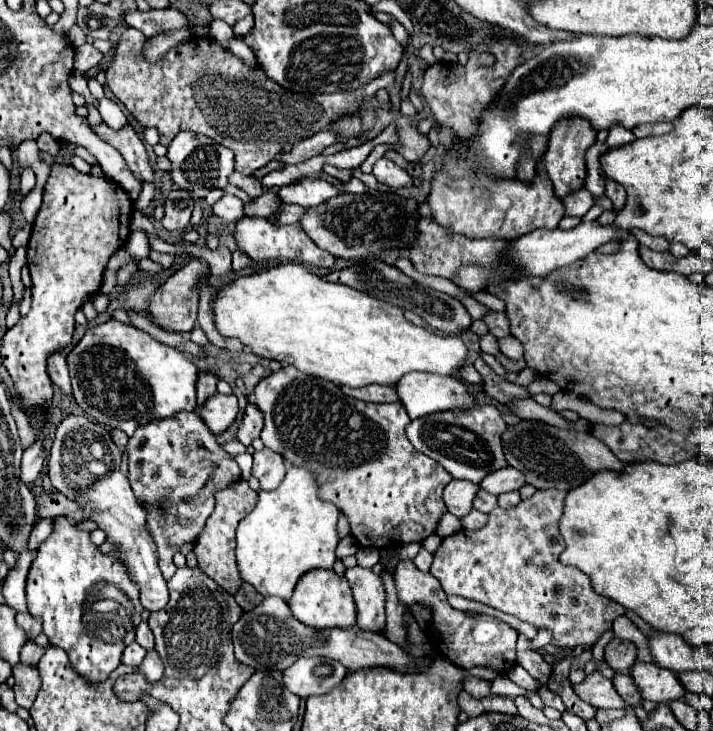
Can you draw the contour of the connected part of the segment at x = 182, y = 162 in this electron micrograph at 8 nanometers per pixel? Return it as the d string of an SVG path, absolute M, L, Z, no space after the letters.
M180 132L168 146L166 154L172 162L172 180L178 188L188 190L194 198L206 198L206 194L214 188L226 188L228 176L234 172L234 152L226 146L220 146L208 136L194 132Z

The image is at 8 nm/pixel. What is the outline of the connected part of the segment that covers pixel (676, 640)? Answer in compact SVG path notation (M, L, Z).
M652 630L652 634L648 636L648 650L654 662L662 668L668 668L672 672L694 670L692 646L686 644L680 634L666 634Z

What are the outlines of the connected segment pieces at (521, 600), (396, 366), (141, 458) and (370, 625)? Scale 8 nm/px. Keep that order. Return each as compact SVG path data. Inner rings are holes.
M538 490L532 498L522 500L516 508L504 510L496 506L488 516L488 524L480 530L460 530L442 540L442 546L434 552L434 562L430 574L436 576L442 584L442 590L448 596L462 596L468 600L482 602L500 612L512 614L522 622L532 624L536 630L548 628L552 632L554 646L592 646L600 632L612 628L612 620L624 614L624 606L604 598L594 592L590 578L584 572L578 572L572 566L566 566L558 560L566 544L558 530L558 522L564 510L566 490Z
M292 262L234 280L230 286L218 292L212 310L214 324L224 338L238 338L244 346L252 348L254 354L292 364L304 374L330 380L338 386L396 386L396 382L408 372L458 376L468 356L466 346L458 336L440 336L424 326L416 326L406 320L402 308L390 306L388 302L368 294L360 294L344 284L326 282L308 272L302 264Z
M196 412L152 420L128 440L128 478L134 496L148 514L148 528L158 546L158 564L168 580L176 573L172 557L186 542L196 542L214 512L214 494L242 476L238 462L216 442Z
M354 566L346 570L344 578L352 588L358 612L354 630L382 632L386 626L386 618L384 618L384 586L380 582L380 576L372 574L368 568Z

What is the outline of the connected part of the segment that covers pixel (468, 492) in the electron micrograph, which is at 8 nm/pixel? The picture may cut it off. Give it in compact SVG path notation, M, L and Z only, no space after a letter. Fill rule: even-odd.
M452 480L444 488L444 504L446 504L448 512L458 518L464 518L472 510L472 500L478 490L480 490L480 486L474 482Z

